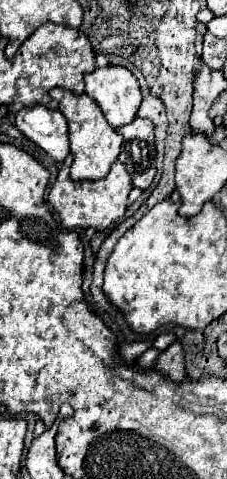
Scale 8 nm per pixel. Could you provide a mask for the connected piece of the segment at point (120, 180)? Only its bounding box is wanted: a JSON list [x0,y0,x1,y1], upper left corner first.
[49,154,133,232]

